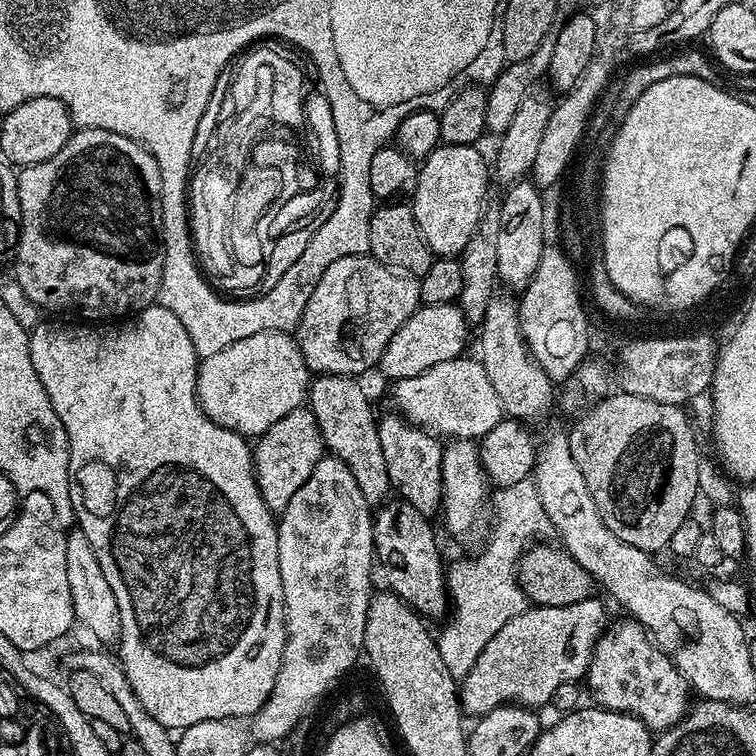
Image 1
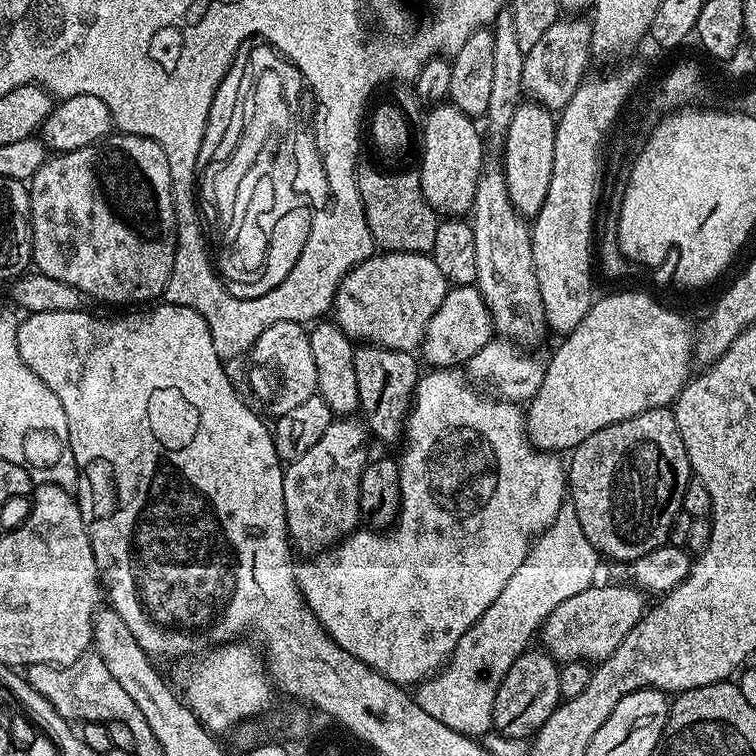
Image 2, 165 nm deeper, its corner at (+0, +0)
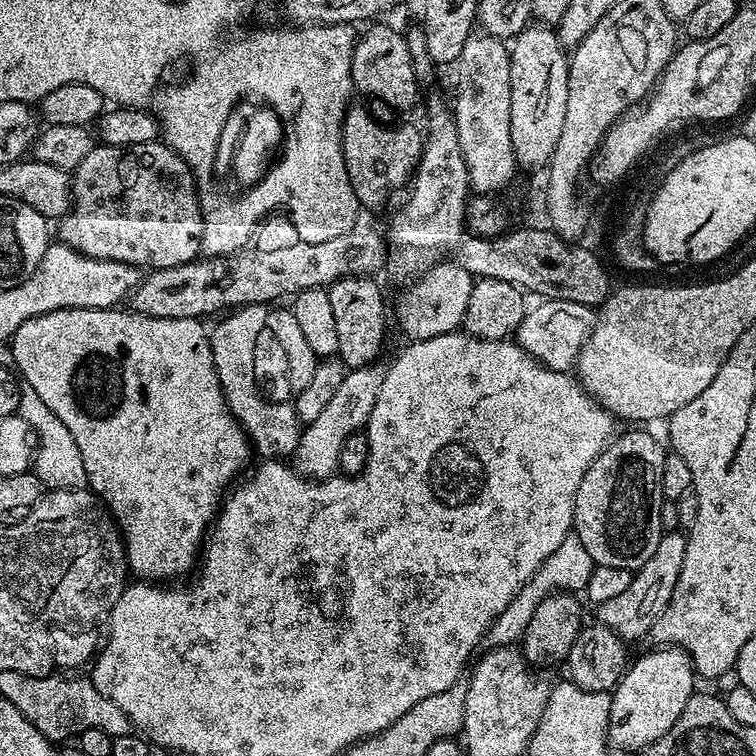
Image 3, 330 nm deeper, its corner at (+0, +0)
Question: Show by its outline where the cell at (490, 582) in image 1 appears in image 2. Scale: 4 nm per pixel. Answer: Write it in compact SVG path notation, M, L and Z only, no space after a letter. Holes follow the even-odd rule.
M566 502L558 510L556 521L542 535L532 542L532 549L526 554L522 566L514 570L510 582L502 586L502 594L490 602L486 614L462 634L456 649L448 657L448 663L435 676L423 681L415 689L414 699L430 718L438 718L442 726L450 726L450 730L458 730L464 736L483 738L486 733L493 731L492 711L494 698L498 694L498 686L502 678L506 678L506 670L514 666L514 662L526 651L532 640L532 635L543 629L546 618L554 610L554 606L562 606L566 598L574 598L574 594L582 594L582 590L593 587L597 583L596 567L602 563L602 557L596 547L582 534L582 522L578 522L578 514L571 502Z

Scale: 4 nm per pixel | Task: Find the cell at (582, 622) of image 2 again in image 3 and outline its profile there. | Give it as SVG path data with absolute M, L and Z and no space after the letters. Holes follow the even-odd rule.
M665 531L658 542L658 550L654 550L650 562L635 569L630 586L626 586L626 590L622 590L622 594L617 594L615 598L610 598L607 602L598 605L595 609L595 619L610 630L614 630L614 634L618 634L620 639L625 642L640 640L643 636L645 639L651 633L654 622L660 617L660 611L670 602L670 594L674 594L674 582L678 582L678 574L682 570L682 558L686 558L687 545L687 535L681 534L679 531Z

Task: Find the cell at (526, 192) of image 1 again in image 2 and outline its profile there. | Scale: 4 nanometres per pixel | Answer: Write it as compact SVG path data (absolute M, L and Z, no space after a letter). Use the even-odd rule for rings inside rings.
M522 102L514 111L508 132L505 134L502 152L502 171L506 178L506 190L514 210L525 218L534 218L546 202L546 190L550 190L550 178L554 174L554 134L557 117L535 102Z

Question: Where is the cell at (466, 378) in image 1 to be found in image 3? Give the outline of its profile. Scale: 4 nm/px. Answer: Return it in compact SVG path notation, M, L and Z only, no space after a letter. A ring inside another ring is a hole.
M541 299L537 308L529 307L514 334L515 343L526 350L538 364L545 364L555 372L575 369L576 359L592 333L594 312L582 302Z

